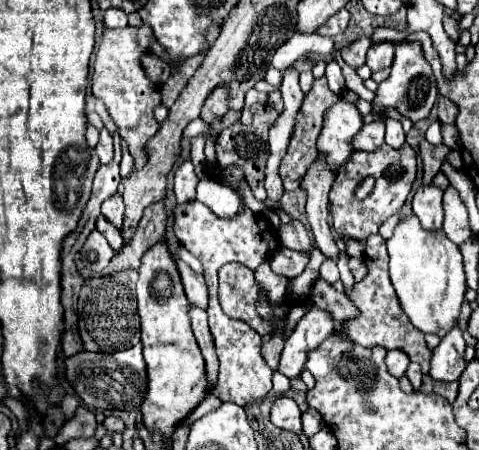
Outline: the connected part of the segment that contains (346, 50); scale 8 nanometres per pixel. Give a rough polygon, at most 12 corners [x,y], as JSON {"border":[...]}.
{"border":[[368,37],[342,47],[342,59],[358,69],[366,63]]}

